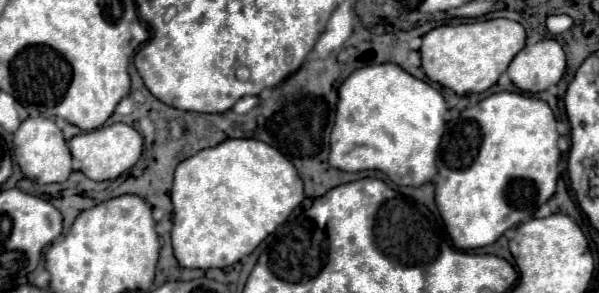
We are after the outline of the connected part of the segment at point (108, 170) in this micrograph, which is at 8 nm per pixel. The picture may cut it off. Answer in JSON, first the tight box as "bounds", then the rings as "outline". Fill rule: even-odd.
{"bounds":[68,122,142,180],"outline":[[[116,122],[110,126],[102,126],[98,130],[92,130],[88,134],[78,134],[74,136],[68,146],[72,156],[80,162],[80,170],[90,178],[90,180],[112,180],[118,178],[122,172],[130,170],[140,154],[142,154],[142,136],[140,132],[136,132],[132,126]]]}

